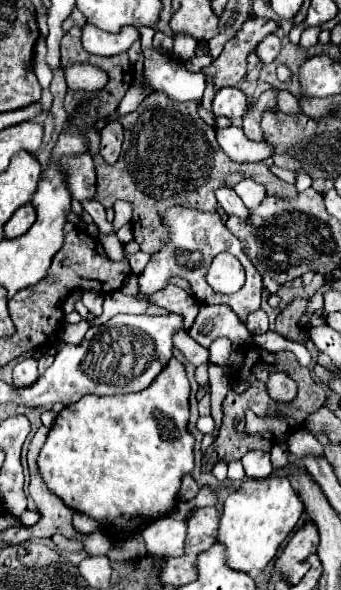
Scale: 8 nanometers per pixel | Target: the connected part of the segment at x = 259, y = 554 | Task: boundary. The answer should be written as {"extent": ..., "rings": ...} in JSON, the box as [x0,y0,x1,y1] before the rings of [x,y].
{"extent":[217,478,303,572],"rings":[[[289,478],[243,480],[223,502],[217,542],[225,546],[225,564],[237,572],[261,572],[277,554],[281,542],[291,534],[303,514],[303,502],[293,492]]]}

